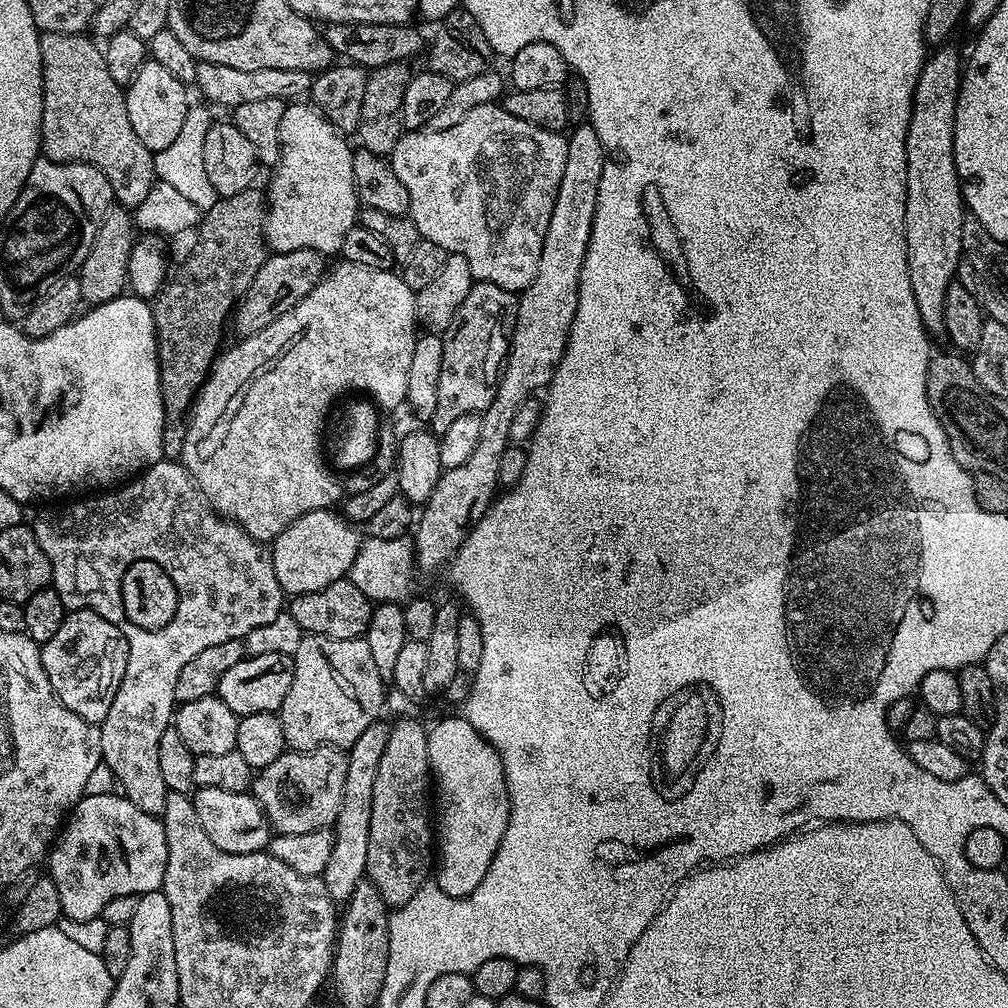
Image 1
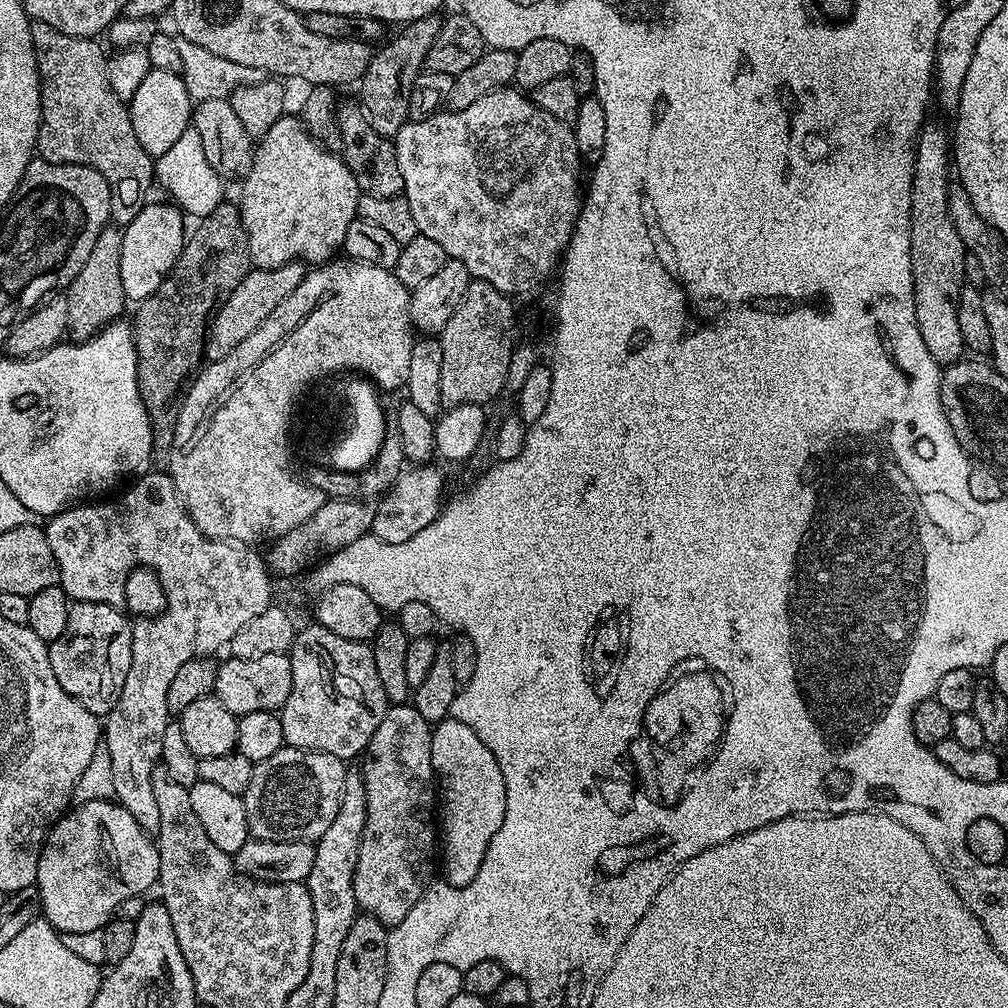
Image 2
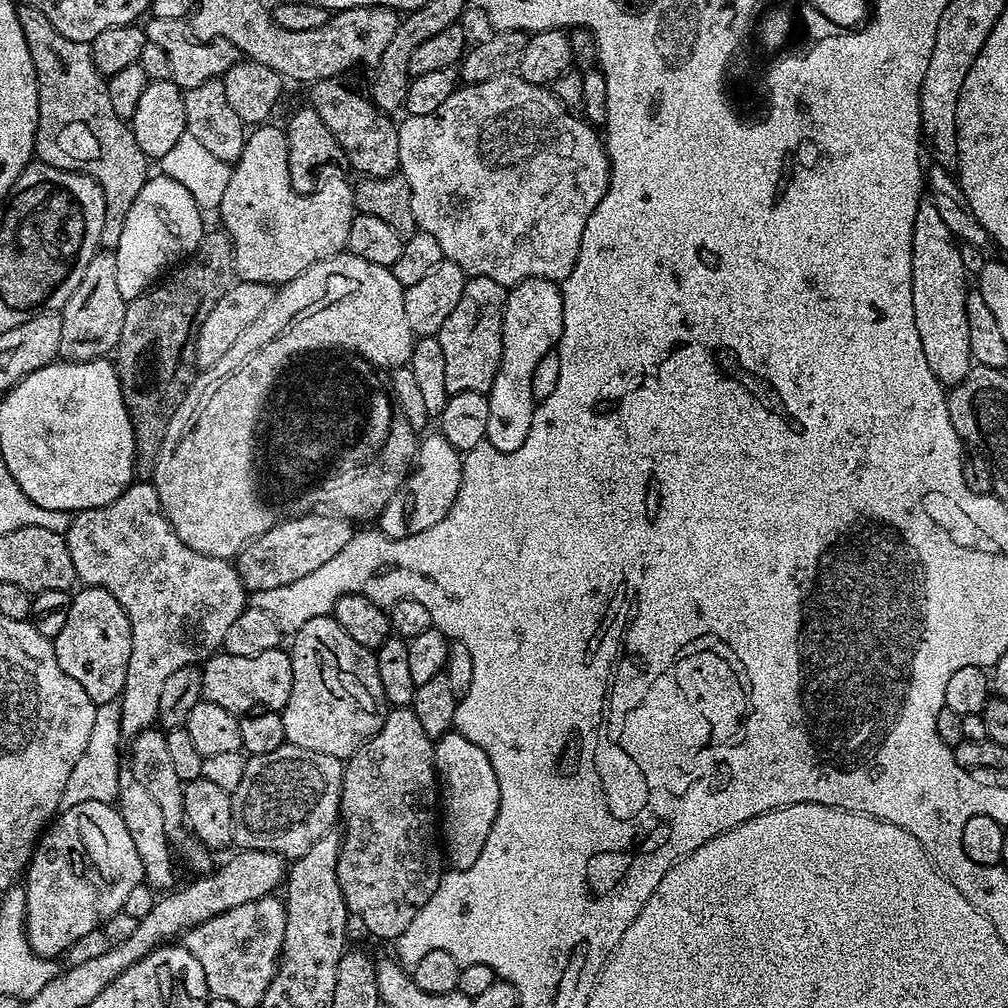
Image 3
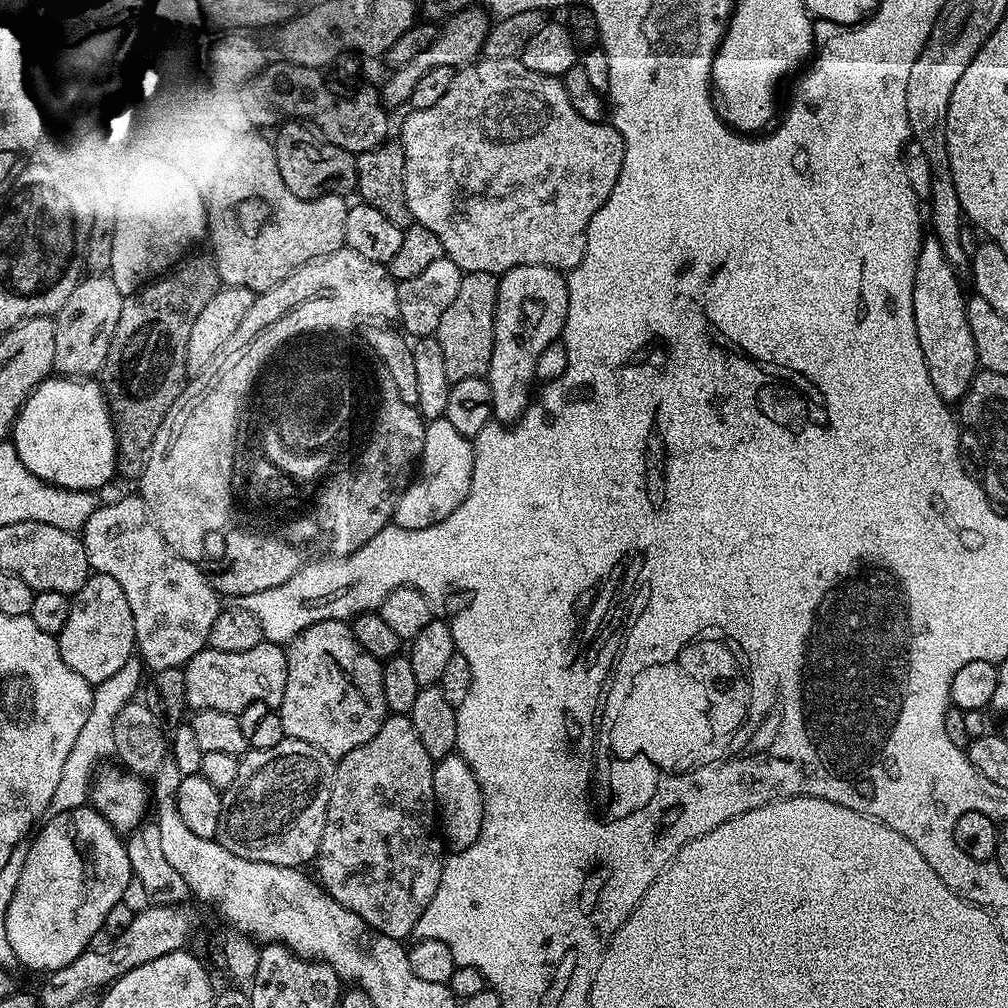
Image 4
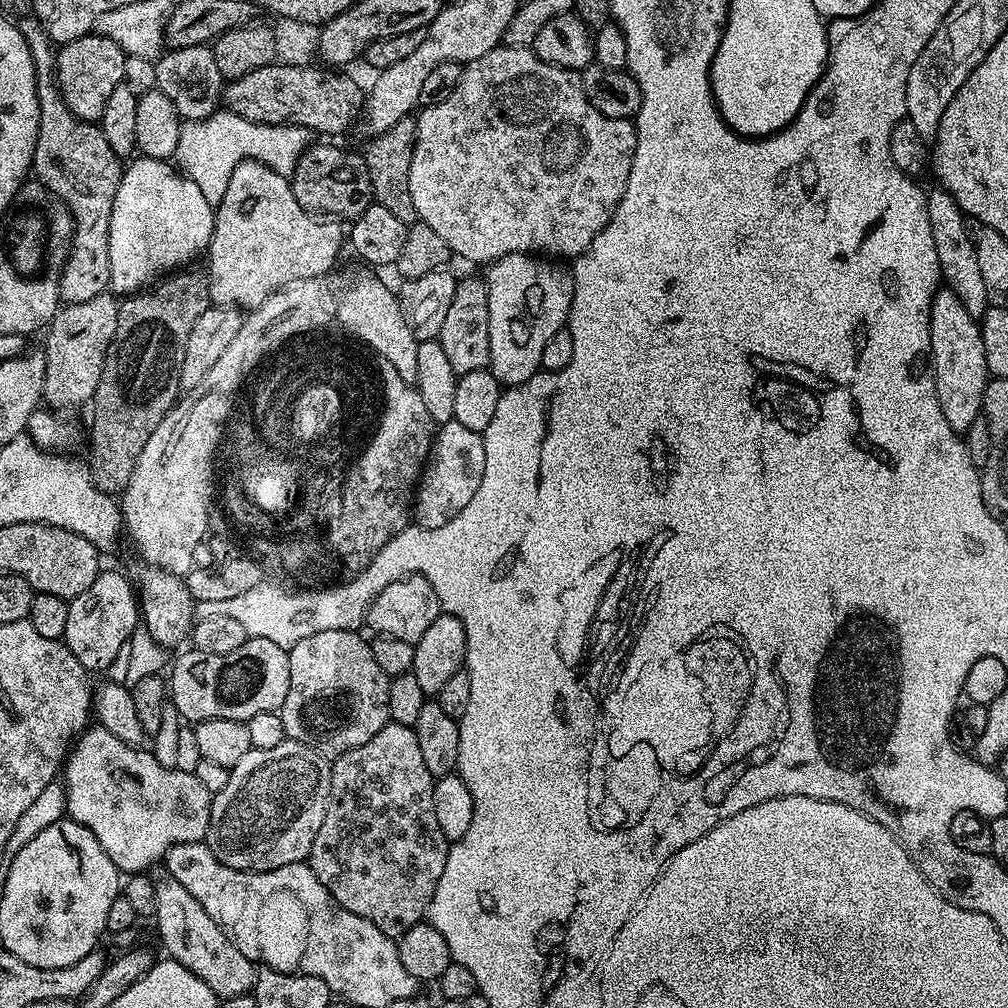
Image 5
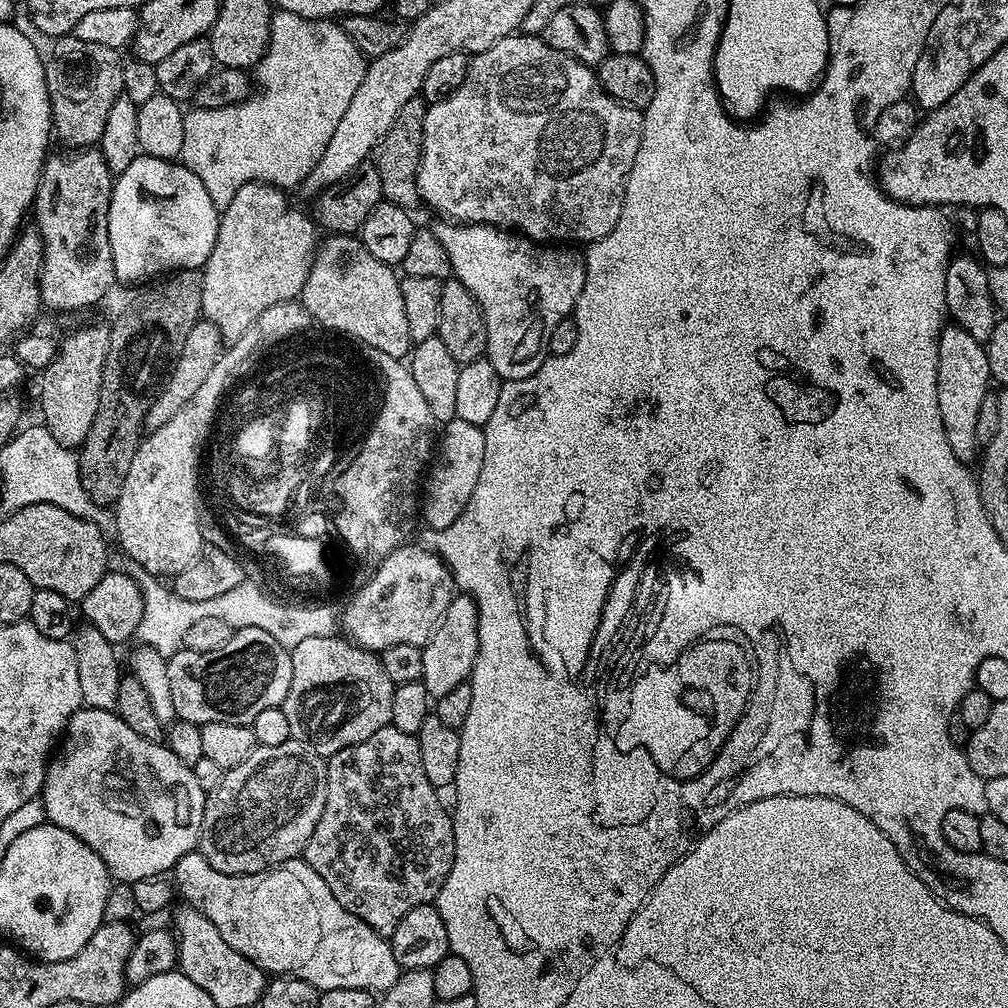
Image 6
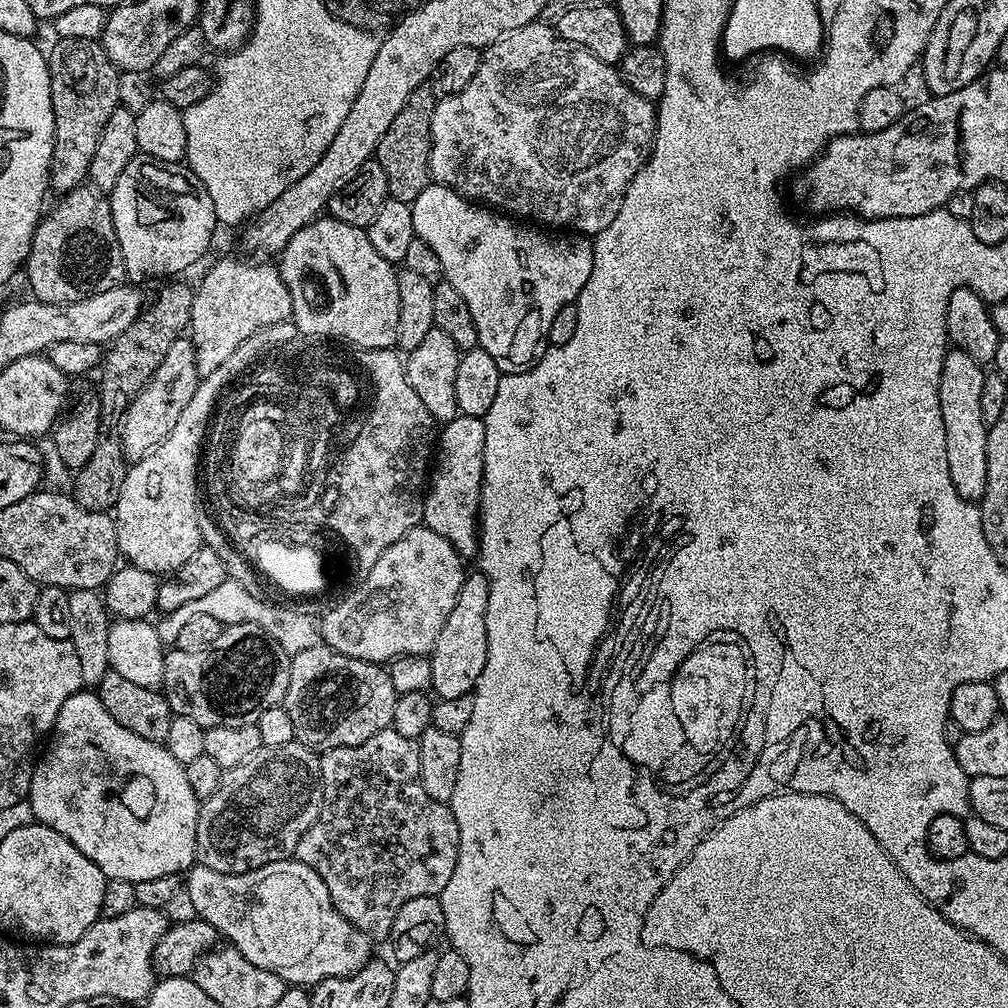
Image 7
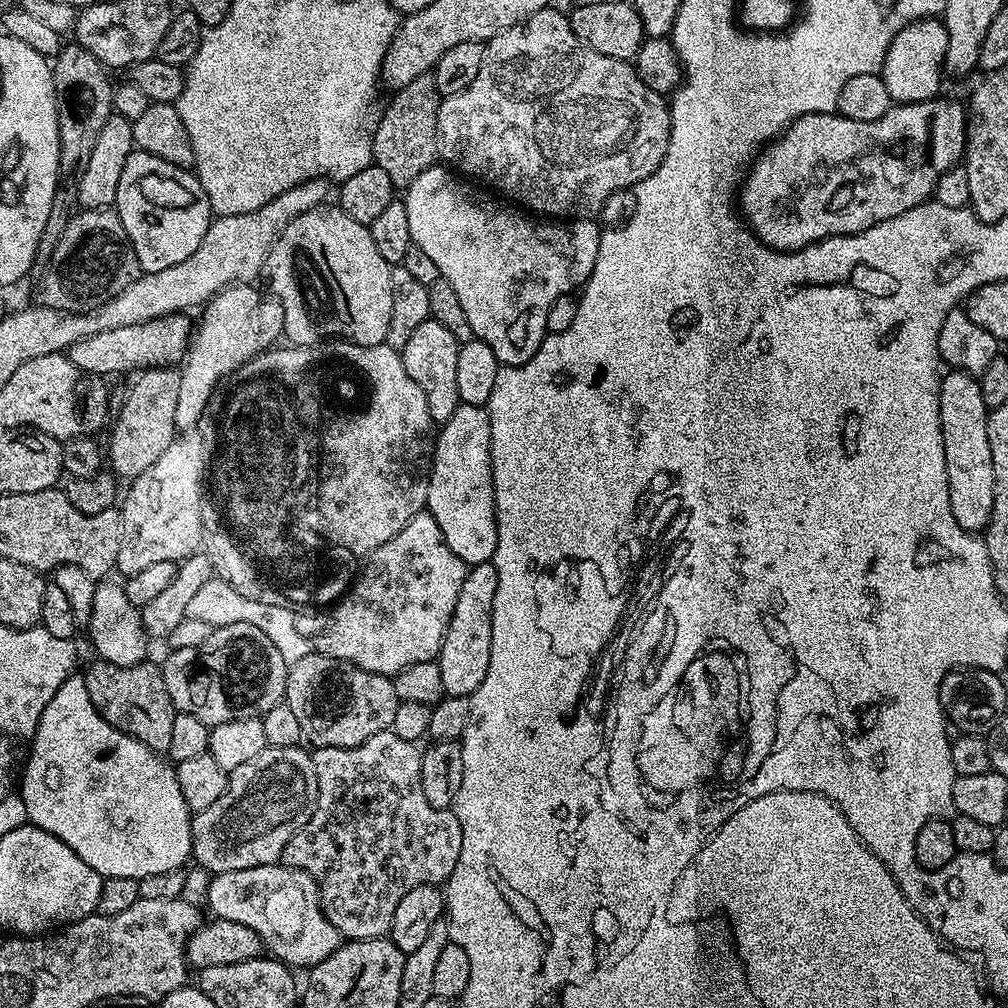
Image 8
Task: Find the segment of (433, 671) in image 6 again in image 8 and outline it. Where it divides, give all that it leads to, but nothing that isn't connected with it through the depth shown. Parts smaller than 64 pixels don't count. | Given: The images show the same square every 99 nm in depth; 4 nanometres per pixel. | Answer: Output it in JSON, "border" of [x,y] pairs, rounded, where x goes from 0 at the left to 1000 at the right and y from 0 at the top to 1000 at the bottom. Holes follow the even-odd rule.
{"border":[[[487,558],[467,561],[458,577],[458,585],[454,589],[454,597],[450,601],[450,609],[435,652],[438,681],[445,690],[467,690],[474,681],[478,681],[482,665],[486,665],[490,589],[494,589],[494,565],[491,562]]]}

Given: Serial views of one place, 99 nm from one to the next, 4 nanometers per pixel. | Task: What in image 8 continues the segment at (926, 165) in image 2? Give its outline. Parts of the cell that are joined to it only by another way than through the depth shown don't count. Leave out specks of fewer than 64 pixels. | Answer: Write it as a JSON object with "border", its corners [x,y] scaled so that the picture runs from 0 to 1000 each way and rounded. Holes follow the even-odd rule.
{"border":[[[961,369],[936,370],[931,391],[933,422],[938,450],[938,474],[942,486],[942,506],[946,516],[960,528],[979,525],[986,502],[986,458],[982,454],[980,410],[974,399],[972,378]]]}

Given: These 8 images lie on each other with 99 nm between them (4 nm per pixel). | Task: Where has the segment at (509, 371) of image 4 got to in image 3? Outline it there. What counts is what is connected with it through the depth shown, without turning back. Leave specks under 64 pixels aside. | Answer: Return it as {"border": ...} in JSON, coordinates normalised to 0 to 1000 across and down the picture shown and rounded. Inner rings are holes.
{"border":[[[526,276],[516,282],[507,283],[504,290],[498,315],[498,355],[494,371],[490,371],[488,385],[482,391],[486,415],[482,418],[480,436],[483,440],[490,442],[490,446],[514,446],[514,442],[522,438],[522,431],[526,431],[530,408],[526,375],[530,375],[530,363],[534,363],[534,355],[555,342],[560,326],[556,288],[557,283],[551,278]]]}

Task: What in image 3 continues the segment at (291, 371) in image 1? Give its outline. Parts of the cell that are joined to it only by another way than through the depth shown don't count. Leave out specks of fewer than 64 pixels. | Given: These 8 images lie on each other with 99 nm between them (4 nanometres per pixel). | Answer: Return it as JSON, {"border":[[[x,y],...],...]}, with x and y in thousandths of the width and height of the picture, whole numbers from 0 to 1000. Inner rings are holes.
{"border":[[[338,252],[317,258],[296,272],[296,276],[277,283],[272,300],[264,304],[264,308],[245,327],[240,327],[232,343],[228,343],[228,347],[224,347],[212,363],[201,366],[191,376],[177,407],[173,407],[169,415],[169,423],[165,423],[165,435],[161,435],[161,446],[157,446],[149,477],[157,486],[163,512],[188,546],[230,556],[252,533],[264,530],[264,526],[275,519],[276,512],[270,509],[271,501],[262,500],[254,482],[250,442],[254,435],[254,419],[257,413],[259,416],[268,390],[276,380],[274,372],[289,353],[297,349],[313,351],[318,347],[351,347],[352,352],[360,353],[366,361],[378,366],[388,367],[404,362],[409,354],[411,334],[407,319],[403,319],[401,287],[395,276],[391,276],[388,266],[368,262],[363,260],[363,256]],[[212,373],[222,381],[220,387],[212,379]]]}

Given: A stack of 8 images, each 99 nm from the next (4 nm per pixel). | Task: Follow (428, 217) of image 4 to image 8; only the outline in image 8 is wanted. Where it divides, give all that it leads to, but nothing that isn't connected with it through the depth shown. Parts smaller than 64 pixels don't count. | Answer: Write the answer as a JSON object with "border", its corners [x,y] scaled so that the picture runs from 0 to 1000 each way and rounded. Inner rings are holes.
{"border":[[[545,6],[526,14],[524,20],[518,21],[514,26],[506,26],[498,30],[490,39],[483,41],[480,44],[478,65],[470,81],[466,81],[466,85],[458,89],[458,93],[446,93],[438,98],[435,109],[433,150],[436,158],[441,164],[451,168],[453,172],[485,188],[497,187],[505,194],[503,195],[505,199],[513,198],[508,200],[529,211],[539,212],[544,216],[587,216],[592,213],[590,210],[606,196],[607,190],[615,190],[623,186],[626,188],[645,173],[649,173],[649,169],[657,161],[663,148],[666,124],[667,112],[664,100],[656,92],[645,89],[645,85],[637,81],[637,77],[624,61],[605,58],[601,54],[593,54],[593,50],[585,50],[585,46],[578,44],[569,34],[563,16],[556,13],[551,6]]]}

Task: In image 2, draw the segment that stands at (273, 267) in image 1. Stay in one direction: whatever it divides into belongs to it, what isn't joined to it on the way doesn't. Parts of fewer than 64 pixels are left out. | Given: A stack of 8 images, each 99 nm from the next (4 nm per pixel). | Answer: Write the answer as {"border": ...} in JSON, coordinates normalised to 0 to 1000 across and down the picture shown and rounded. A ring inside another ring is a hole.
{"border":[[[297,258],[275,266],[251,265],[247,268],[244,276],[240,276],[240,280],[232,284],[228,293],[219,297],[209,314],[206,332],[202,334],[203,354],[207,358],[219,357],[224,355],[224,351],[228,351],[228,347],[232,347],[232,343],[244,339],[244,335],[248,335],[248,331],[252,331],[252,327],[256,327],[256,323],[260,323],[264,315],[268,315],[268,312],[272,312],[272,307],[280,304],[280,300],[284,300],[284,296],[288,296],[288,292],[296,288],[296,280],[300,280],[303,269],[303,263]]]}

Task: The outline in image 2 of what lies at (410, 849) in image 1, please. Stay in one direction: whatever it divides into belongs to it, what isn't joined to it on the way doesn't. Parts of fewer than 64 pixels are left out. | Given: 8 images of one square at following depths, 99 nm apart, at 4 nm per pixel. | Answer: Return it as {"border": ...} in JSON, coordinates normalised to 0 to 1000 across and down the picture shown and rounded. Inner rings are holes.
{"border":[[[408,697],[388,699],[384,708],[379,712],[379,716],[375,716],[375,724],[371,724],[371,728],[359,750],[359,755],[361,754],[359,765],[361,779],[363,780],[363,817],[359,823],[359,835],[355,839],[355,855],[351,859],[351,867],[349,868],[351,871],[351,891],[353,892],[354,902],[358,906],[370,909],[386,923],[395,915],[399,915],[403,911],[403,907],[407,907],[411,895],[415,895],[415,891],[419,891],[419,887],[423,884],[425,878],[430,876],[429,864],[432,861],[434,864],[435,861],[435,813],[431,809],[431,803],[435,798],[435,775],[433,767],[429,764],[429,749],[427,748],[429,724],[430,719],[425,718],[423,712],[419,712],[419,708],[415,708],[415,704],[410,702]]]}

